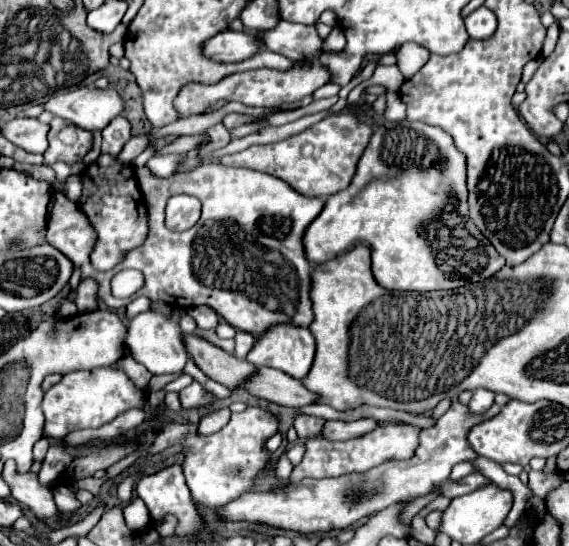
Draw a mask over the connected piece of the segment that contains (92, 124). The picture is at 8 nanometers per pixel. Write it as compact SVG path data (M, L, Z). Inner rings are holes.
M77 88L71 92L57 92L45 102L45 110L91 132L103 130L103 126L117 118L123 108L123 98L113 88Z

